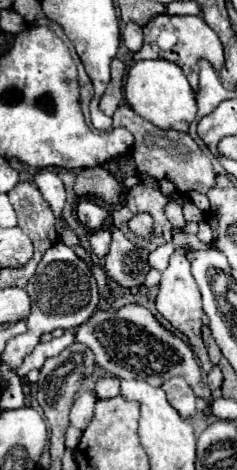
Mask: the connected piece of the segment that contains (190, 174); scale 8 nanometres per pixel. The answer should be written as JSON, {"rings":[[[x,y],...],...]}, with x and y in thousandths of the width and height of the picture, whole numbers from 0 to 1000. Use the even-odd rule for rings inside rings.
{"rings":[[[540,221],[498,226],[481,243],[481,268],[523,268],[565,285],[565,345],[591,366],[616,366],[641,379],[709,379],[743,391],[751,409],[776,413],[793,404],[878,409],[903,396],[903,362],[886,353],[886,340],[852,328],[835,306],[785,285],[751,277],[684,277],[658,272],[641,260],[608,255],[591,243],[574,243]]]}

